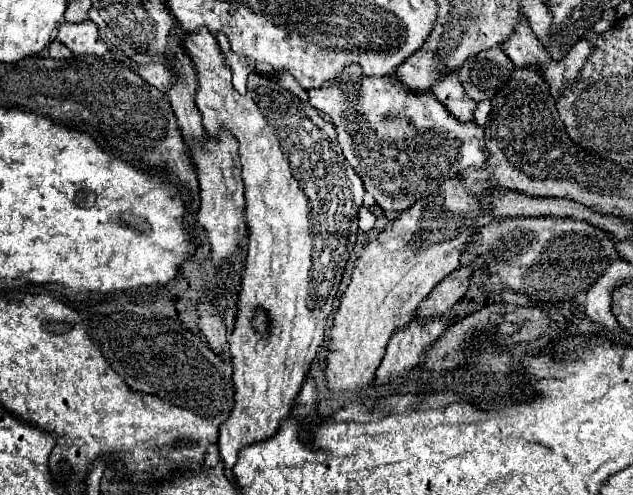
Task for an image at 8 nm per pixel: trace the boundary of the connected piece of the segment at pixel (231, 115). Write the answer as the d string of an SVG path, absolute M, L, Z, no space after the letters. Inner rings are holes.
M206 26L198 28L196 32L186 32L182 36L182 50L194 62L194 72L196 72L196 82L198 82L198 88L196 88L196 94L194 94L194 102L196 102L196 108L200 110L202 126L208 132L208 136L218 136L218 130L226 128L238 140L238 144L240 144L240 162L242 162L242 180L244 180L244 186L246 186L246 192L244 192L244 196L246 196L246 222L248 222L248 230L250 230L250 236L248 236L248 256L246 256L246 270L242 274L242 292L240 292L240 300L238 300L238 320L236 320L234 330L230 334L230 356L232 356L232 366L234 366L232 380L234 380L234 388L236 388L236 394L234 394L236 406L234 406L230 418L220 426L220 436L218 436L218 450L220 450L220 458L224 462L224 474L230 478L230 476L234 476L232 468L236 464L238 450L242 450L244 446L250 446L250 444L256 444L256 442L262 442L262 440L268 440L270 436L274 436L278 432L280 424L288 418L288 414L290 414L290 410L294 406L294 400L296 400L296 396L300 392L302 380L304 380L304 376L306 376L312 360L318 354L320 334L326 332L326 324L332 318L332 314L338 310L340 296L344 294L344 288L348 284L348 280L346 280L346 264L348 264L350 254L352 254L354 244L356 244L358 210L360 210L360 206L364 202L366 190L364 190L362 178L354 172L354 168L350 168L350 164L346 164L346 158L342 156L342 148L338 146L338 136L336 136L334 124L330 122L328 116L320 116L320 112L316 108L312 108L308 102L296 98L288 90L280 88L272 78L266 78L266 76L260 76L260 74L250 74L250 78L248 78L248 92L244 96L238 94L236 88L232 86L232 80L230 80L232 78L232 70L224 62L224 58L220 54L220 48L218 48L218 42L216 42L216 38L210 34L210 30ZM256 306L262 308L272 318L270 320L272 332L268 336L264 336L264 338L260 338L254 332L254 328L252 328L252 316L254 316Z

